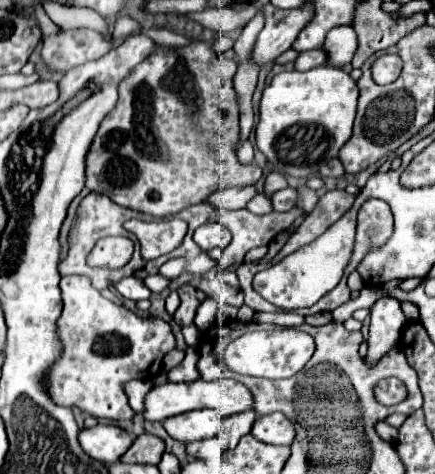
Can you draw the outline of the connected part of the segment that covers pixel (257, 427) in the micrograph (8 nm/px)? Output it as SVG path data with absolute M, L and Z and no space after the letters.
M280 412L260 416L256 418L252 426L252 436L266 444L278 444L278 446L290 446L294 440L294 424Z

